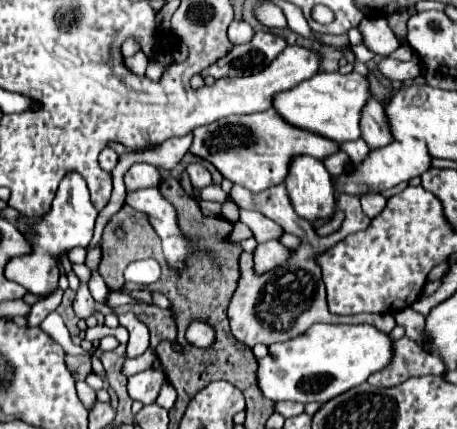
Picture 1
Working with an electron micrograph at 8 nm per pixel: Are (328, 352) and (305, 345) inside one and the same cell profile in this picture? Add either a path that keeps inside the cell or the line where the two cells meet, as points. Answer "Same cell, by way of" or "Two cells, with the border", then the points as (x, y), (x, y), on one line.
Same cell, by way of (316, 351)

